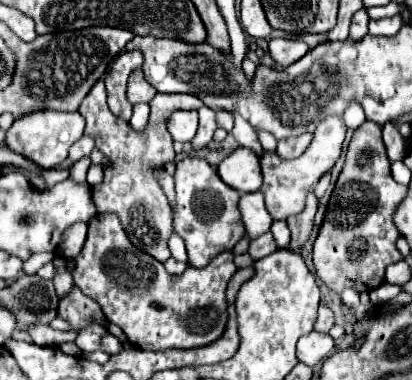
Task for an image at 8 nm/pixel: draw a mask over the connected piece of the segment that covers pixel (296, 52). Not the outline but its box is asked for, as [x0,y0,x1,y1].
[268,38,308,66]

